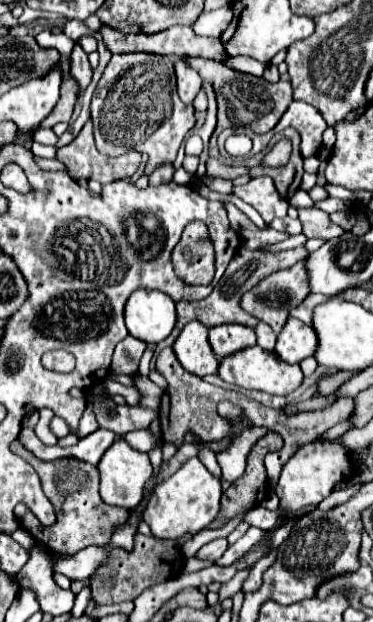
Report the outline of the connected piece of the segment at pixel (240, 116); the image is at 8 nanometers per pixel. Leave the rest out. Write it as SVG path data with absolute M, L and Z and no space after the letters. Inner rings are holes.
M188 56L184 62L186 62L186 66L194 68L204 78L204 82L210 82L214 88L214 94L216 94L218 124L210 138L210 156L212 158L220 158L218 148L216 148L216 138L222 130L226 130L228 126L244 126L256 134L266 134L268 130L272 130L278 124L278 120L282 118L282 114L286 112L286 108L292 102L290 82L280 80L278 84L268 84L264 78L236 72L236 70L228 68L224 62L214 62L210 58L190 58Z

